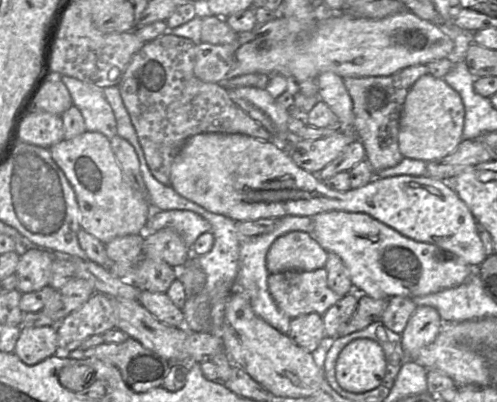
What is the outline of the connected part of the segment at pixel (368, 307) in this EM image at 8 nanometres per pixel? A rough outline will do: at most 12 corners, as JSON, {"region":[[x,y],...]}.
{"region":[[359,294],[356,311],[338,337],[380,321],[388,299]]}

